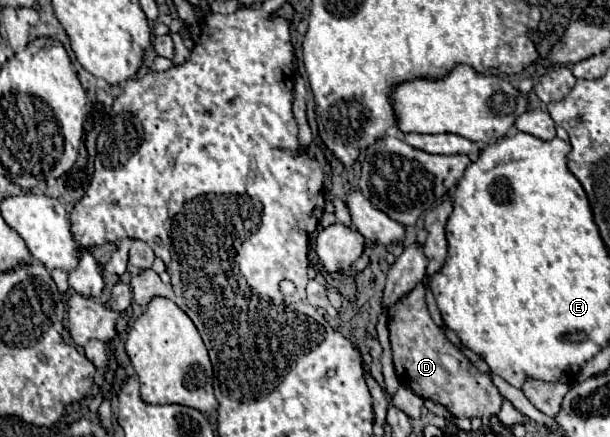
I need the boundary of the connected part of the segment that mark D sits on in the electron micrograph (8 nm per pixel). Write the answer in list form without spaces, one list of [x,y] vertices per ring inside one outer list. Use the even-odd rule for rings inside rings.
[[[417,285],[401,303],[397,303],[397,323],[389,323],[389,341],[397,377],[401,385],[409,387],[415,395],[441,403],[453,417],[489,417],[499,413],[503,403],[501,393],[491,377],[481,373],[433,323],[423,285]]]

